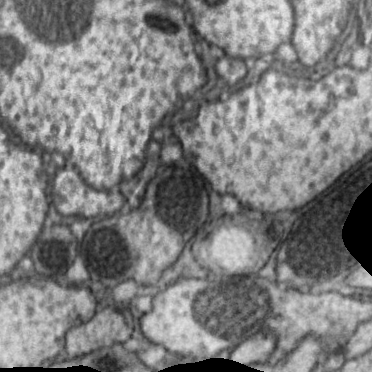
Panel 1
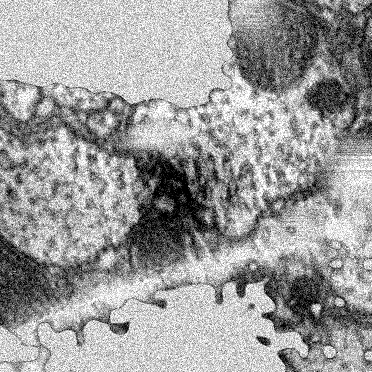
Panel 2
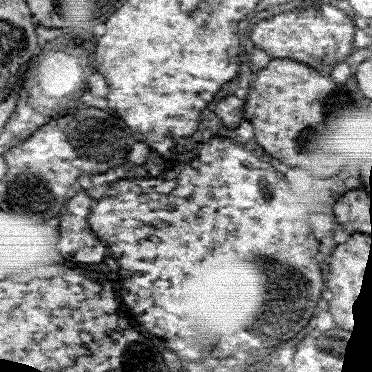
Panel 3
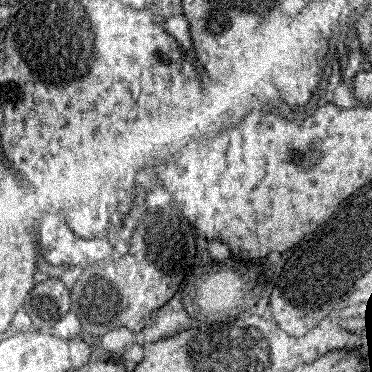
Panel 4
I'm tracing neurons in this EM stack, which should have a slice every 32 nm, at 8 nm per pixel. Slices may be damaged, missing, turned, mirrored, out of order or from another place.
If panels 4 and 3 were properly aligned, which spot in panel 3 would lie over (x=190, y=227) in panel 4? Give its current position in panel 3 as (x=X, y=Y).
(x=115, y=117)

